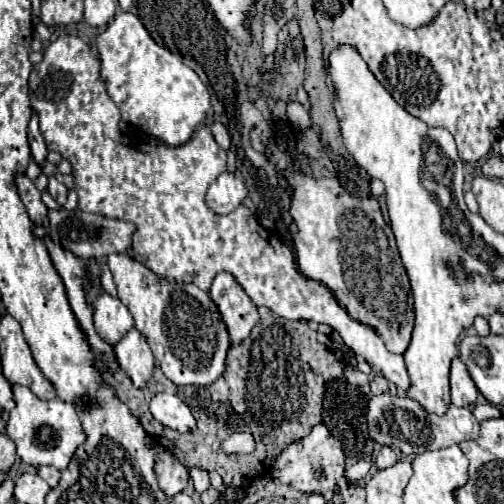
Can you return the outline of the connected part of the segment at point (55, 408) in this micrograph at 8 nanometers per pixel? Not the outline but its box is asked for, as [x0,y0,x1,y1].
[6,385,84,471]

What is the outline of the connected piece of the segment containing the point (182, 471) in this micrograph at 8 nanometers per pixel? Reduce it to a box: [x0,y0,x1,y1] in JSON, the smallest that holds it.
[154,447,188,497]

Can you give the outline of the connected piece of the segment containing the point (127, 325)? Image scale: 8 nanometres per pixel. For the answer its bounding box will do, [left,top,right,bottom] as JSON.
[94,291,134,345]

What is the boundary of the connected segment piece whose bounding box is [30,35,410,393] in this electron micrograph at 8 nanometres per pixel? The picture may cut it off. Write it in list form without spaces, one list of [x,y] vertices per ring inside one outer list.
[[[62,35],[50,47],[44,51],[42,63],[34,65],[30,73],[30,97],[32,97],[32,109],[40,119],[40,131],[46,139],[48,151],[58,151],[64,159],[68,159],[72,165],[72,175],[76,179],[76,193],[78,193],[78,207],[86,213],[98,213],[104,217],[124,219],[132,221],[136,225],[136,233],[132,237],[132,251],[134,257],[144,263],[148,269],[152,269],[156,275],[166,277],[168,281],[182,281],[182,283],[194,283],[202,291],[208,291],[212,285],[212,279],[220,271],[230,271],[236,281],[244,287],[248,297],[254,301],[254,305],[264,305],[272,309],[274,313],[282,315],[284,319],[306,319],[312,323],[324,323],[330,325],[340,333],[344,343],[356,353],[362,355],[368,365],[384,375],[388,381],[396,385],[396,389],[408,391],[410,377],[406,371],[404,357],[398,353],[390,353],[384,345],[384,341],[376,335],[376,331],[368,325],[362,325],[360,321],[352,319],[334,299],[332,291],[324,287],[322,283],[316,283],[314,279],[308,279],[300,275],[292,251],[270,231],[264,231],[264,227],[258,223],[258,219],[250,213],[248,207],[240,205],[230,215],[214,215],[206,203],[204,195],[208,185],[220,175],[220,171],[226,171],[226,151],[222,151],[222,169],[220,169],[220,147],[212,137],[212,131],[208,125],[200,125],[198,131],[194,131],[192,139],[182,145],[164,145],[164,143],[134,143],[130,137],[126,139],[118,123],[121,114],[110,95],[106,93],[104,81],[100,79],[100,61],[96,55],[92,55],[92,49],[76,35]]]

